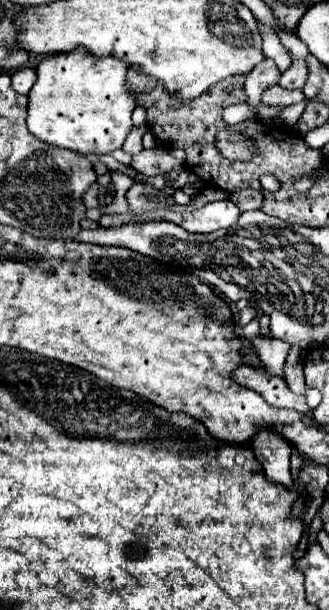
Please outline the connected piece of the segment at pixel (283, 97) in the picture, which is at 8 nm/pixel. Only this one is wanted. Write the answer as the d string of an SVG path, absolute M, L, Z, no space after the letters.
M271 86L263 92L263 104L267 106L291 106L301 102L305 96L301 90L285 90L281 86Z

